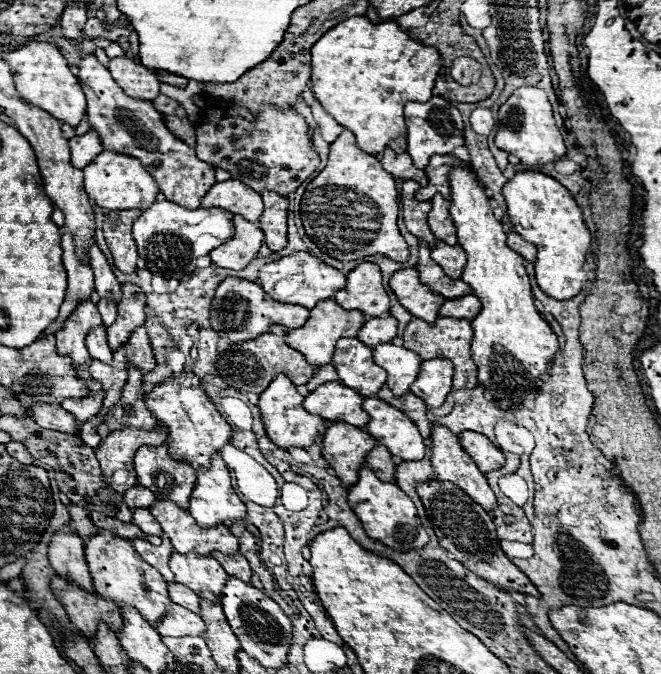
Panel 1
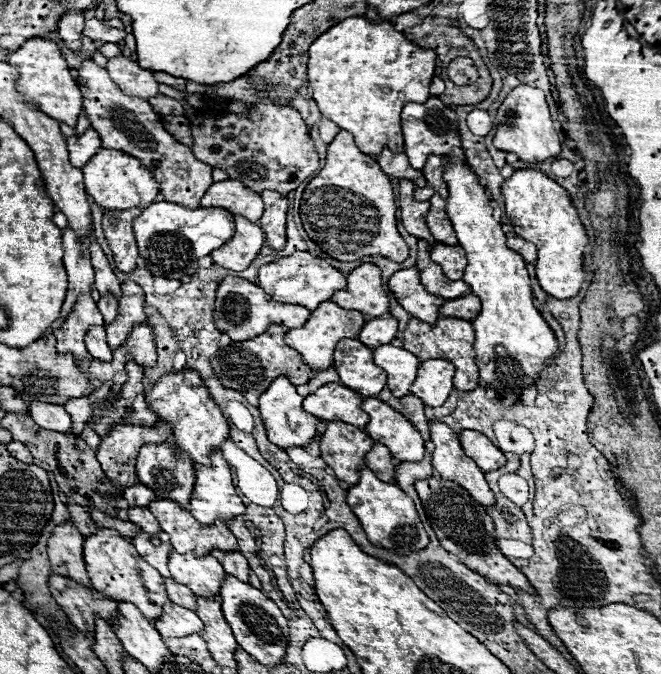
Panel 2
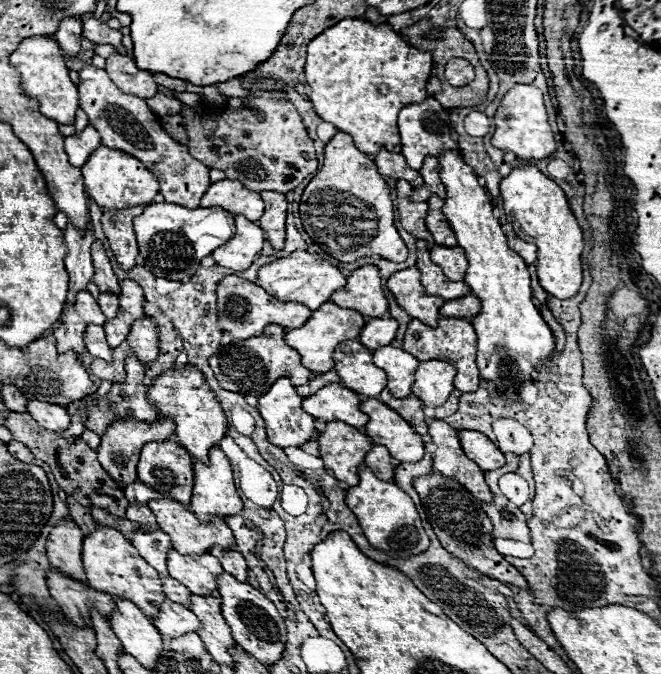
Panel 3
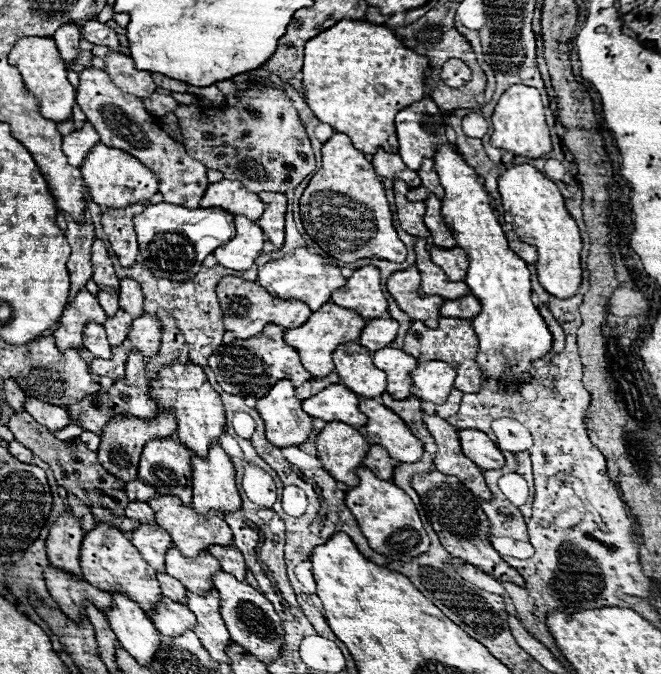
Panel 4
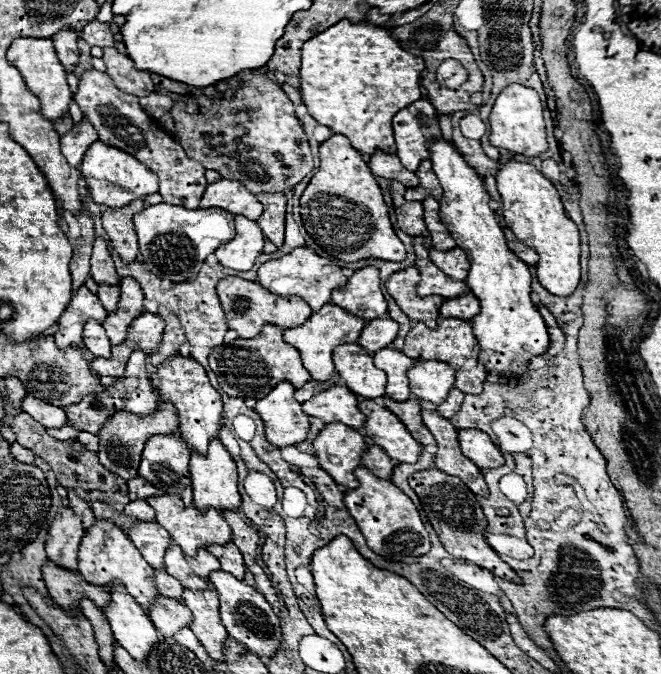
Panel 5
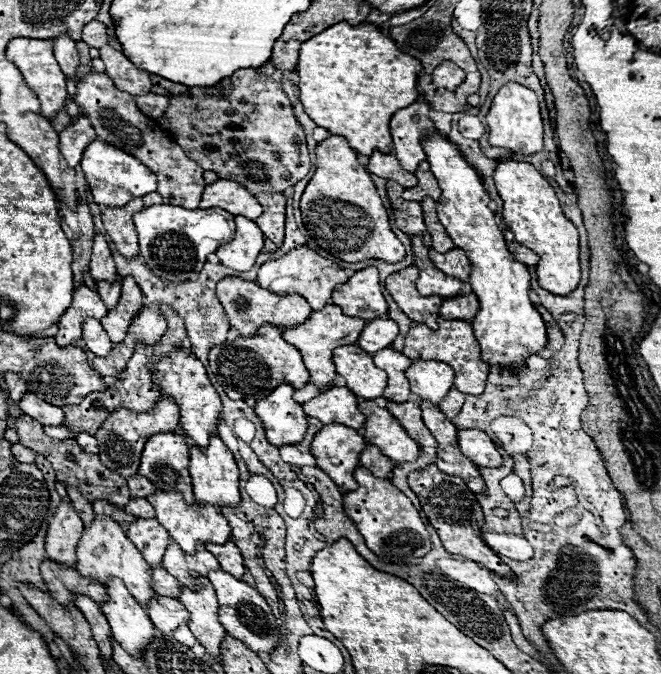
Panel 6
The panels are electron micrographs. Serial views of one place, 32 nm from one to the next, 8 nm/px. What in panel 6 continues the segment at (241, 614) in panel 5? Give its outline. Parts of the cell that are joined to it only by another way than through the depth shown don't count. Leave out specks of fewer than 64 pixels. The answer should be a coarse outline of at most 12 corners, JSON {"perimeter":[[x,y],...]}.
{"perimeter":[[224,570],[208,580],[218,620],[254,652],[280,640],[264,598]]}

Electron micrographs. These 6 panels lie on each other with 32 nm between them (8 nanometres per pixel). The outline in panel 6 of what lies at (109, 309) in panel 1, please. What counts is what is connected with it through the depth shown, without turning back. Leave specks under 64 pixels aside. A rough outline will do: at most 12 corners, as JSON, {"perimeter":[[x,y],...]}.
{"perimeter":[[122,278],[96,282],[104,304],[110,308],[120,298]]}

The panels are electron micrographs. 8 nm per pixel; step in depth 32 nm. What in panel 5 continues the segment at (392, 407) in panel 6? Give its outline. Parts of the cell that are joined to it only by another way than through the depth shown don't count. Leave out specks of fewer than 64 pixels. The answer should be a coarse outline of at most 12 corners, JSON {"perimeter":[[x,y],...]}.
{"perimeter":[[384,396],[406,430],[422,444],[436,444],[420,418],[420,402]]}

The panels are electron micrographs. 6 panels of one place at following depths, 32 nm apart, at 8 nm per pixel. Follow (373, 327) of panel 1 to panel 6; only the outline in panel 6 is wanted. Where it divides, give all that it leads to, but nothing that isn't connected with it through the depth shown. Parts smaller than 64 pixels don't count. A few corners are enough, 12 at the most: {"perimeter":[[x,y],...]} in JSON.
{"perimeter":[[376,318],[364,326],[358,346],[368,354],[388,348],[398,336],[394,320]]}

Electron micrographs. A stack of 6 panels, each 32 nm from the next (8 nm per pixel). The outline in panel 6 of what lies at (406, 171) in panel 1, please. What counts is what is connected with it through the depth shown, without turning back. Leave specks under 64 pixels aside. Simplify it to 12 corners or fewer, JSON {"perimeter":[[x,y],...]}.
{"perimeter":[[374,152],[368,172],[394,180],[404,188],[416,186],[396,156]]}

